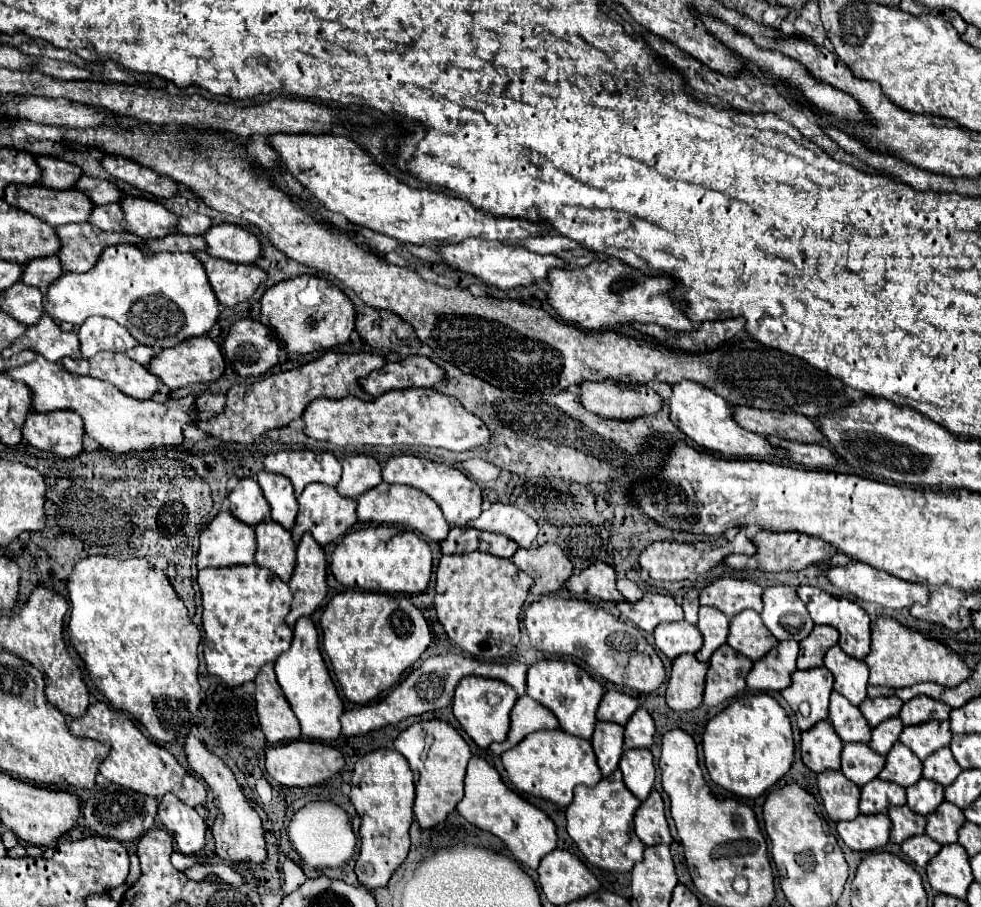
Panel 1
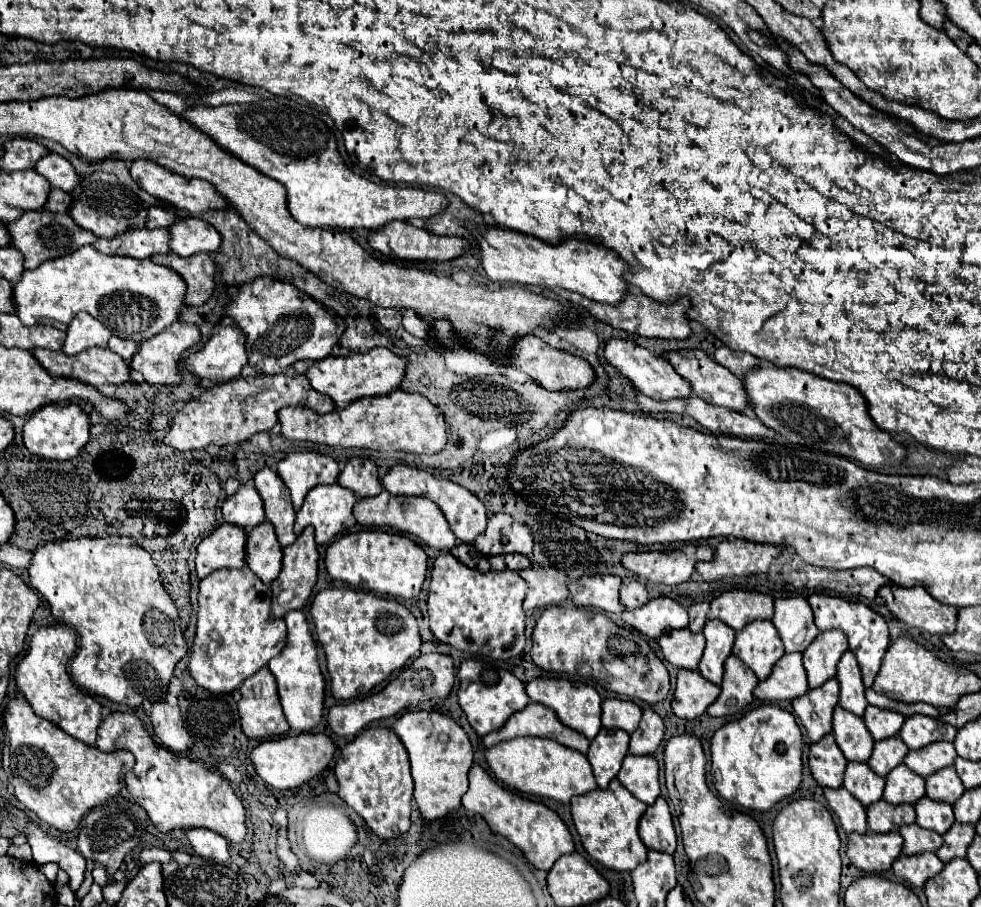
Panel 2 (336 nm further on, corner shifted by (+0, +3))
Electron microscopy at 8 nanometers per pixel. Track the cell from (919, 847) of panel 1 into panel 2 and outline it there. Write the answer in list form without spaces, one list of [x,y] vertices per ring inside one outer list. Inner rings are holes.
[[[919,854],[919,858],[901,856],[893,866],[897,878],[919,888],[923,888],[925,882],[937,876],[941,870],[943,870],[943,862],[935,854]]]

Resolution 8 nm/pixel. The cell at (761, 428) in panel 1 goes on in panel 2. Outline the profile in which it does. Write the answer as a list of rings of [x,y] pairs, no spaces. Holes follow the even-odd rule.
[[[679,350],[679,352],[665,352],[667,360],[671,362],[671,366],[691,384],[695,396],[699,396],[701,400],[705,400],[707,404],[713,406],[725,406],[737,412],[743,412],[743,408],[747,406],[747,394],[743,390],[743,382],[731,374],[727,368],[723,368],[721,364],[717,364],[709,354],[705,354],[703,350]]]

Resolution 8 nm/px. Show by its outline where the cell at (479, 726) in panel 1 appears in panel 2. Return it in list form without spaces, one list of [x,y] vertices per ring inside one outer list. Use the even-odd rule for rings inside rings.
[[[465,660],[459,668],[459,680],[461,680],[459,704],[469,724],[479,736],[485,736],[491,730],[501,728],[511,714],[523,710],[529,704],[529,696],[525,694],[525,684],[503,668],[495,668],[479,660]]]

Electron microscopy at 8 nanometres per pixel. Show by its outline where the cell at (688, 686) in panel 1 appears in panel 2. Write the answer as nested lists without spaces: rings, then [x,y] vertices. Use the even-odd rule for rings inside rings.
[[[679,670],[677,688],[673,694],[673,712],[679,718],[695,720],[705,714],[709,704],[713,704],[719,696],[721,688],[713,682],[707,682],[697,670]]]

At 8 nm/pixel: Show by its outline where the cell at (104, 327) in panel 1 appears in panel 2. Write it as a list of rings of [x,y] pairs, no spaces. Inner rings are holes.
[[[87,312],[75,314],[67,328],[67,338],[63,342],[63,352],[67,356],[75,356],[91,346],[107,346],[107,340],[111,338],[111,332],[91,318]]]

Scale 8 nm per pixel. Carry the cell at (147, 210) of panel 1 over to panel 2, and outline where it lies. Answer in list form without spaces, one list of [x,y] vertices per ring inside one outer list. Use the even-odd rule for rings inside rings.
[[[93,172],[79,180],[75,190],[71,192],[73,202],[69,206],[69,216],[77,226],[97,234],[99,238],[115,238],[123,234],[127,228],[143,228],[147,220],[147,210],[139,196],[133,190],[119,184],[117,176],[107,172]]]

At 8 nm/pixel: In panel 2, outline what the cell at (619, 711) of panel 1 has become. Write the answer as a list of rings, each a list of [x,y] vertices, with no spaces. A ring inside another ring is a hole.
[[[607,698],[603,702],[603,716],[601,722],[605,728],[619,728],[629,734],[633,734],[641,720],[641,708],[635,702],[619,700],[619,698]]]

